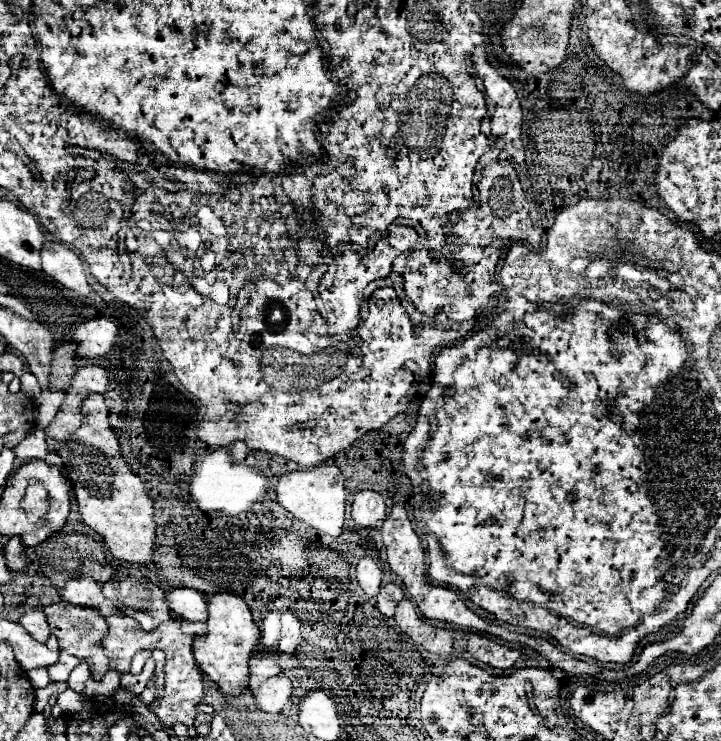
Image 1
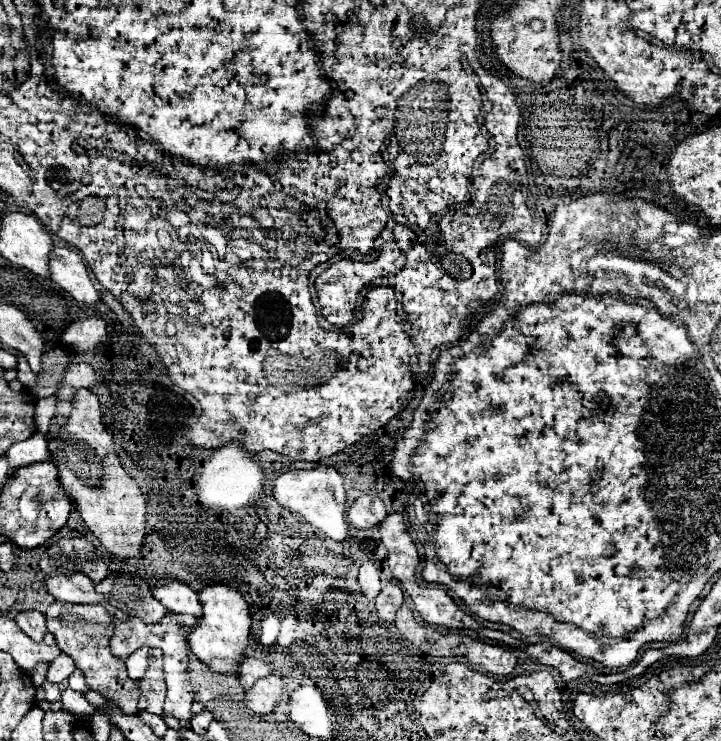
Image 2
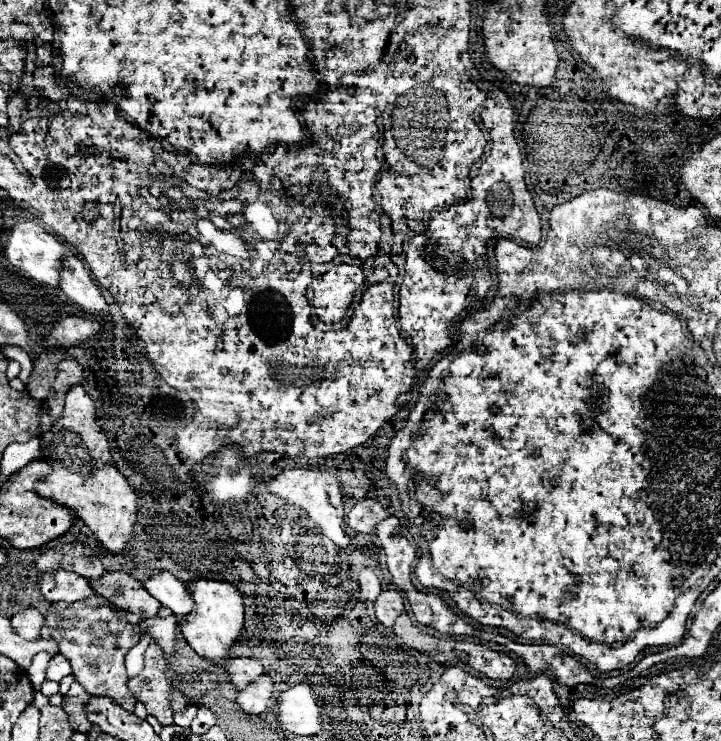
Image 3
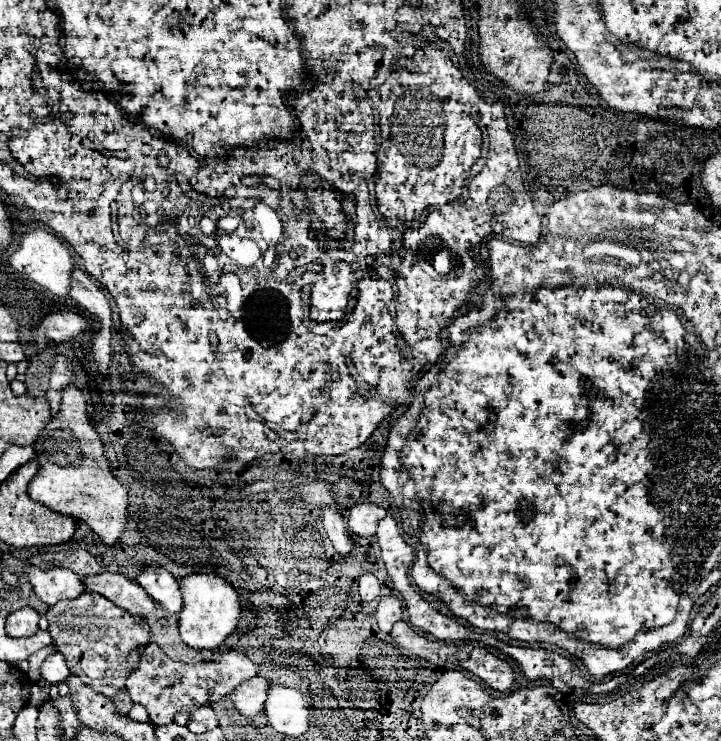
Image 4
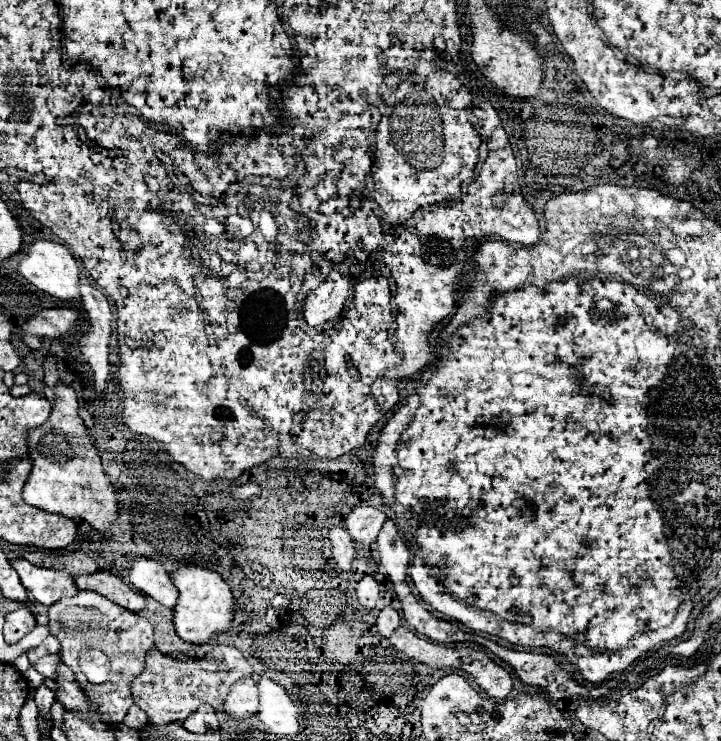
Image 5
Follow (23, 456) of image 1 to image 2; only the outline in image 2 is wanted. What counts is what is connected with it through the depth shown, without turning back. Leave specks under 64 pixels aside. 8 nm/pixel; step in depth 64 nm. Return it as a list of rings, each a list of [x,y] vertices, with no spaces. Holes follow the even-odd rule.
[[[34,432],[30,438],[26,438],[24,442],[16,442],[12,444],[12,448],[6,452],[10,466],[18,468],[18,466],[28,466],[32,462],[44,462],[48,460],[48,442],[40,432]]]

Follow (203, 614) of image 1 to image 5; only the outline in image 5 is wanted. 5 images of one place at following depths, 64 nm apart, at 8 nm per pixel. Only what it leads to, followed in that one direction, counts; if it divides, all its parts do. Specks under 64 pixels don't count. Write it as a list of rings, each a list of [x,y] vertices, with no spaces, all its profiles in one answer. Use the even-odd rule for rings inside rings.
[[[136,560],[136,564],[132,564],[130,568],[130,584],[134,584],[136,590],[144,592],[146,596],[154,598],[170,610],[176,606],[178,590],[170,574],[154,560]]]

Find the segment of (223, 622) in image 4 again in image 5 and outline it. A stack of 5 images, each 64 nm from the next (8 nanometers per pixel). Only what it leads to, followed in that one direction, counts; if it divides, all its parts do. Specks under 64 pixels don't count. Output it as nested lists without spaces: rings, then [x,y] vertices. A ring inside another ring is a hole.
[[[180,568],[180,572],[170,574],[178,588],[178,604],[174,608],[174,628],[184,642],[208,644],[218,638],[234,620],[234,596],[230,586],[220,578],[220,574],[202,568]]]

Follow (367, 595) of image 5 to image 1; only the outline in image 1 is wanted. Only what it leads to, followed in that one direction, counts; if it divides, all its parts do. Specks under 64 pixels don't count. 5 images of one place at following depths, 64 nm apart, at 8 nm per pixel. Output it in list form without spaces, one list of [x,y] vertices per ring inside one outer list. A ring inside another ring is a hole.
[[[364,556],[358,562],[356,578],[358,578],[358,584],[362,586],[362,590],[368,596],[376,596],[378,594],[378,590],[382,586],[382,570],[378,568],[378,564],[370,556]]]

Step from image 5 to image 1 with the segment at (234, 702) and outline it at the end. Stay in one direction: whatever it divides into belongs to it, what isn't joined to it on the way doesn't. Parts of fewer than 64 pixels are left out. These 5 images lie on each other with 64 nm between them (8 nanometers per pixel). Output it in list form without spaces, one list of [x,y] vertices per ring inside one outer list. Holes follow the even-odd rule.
[[[284,674],[268,678],[254,692],[256,704],[266,712],[282,712],[282,710],[286,710],[290,706],[290,702],[292,702],[292,696],[294,696],[292,680],[288,676],[284,676]]]

